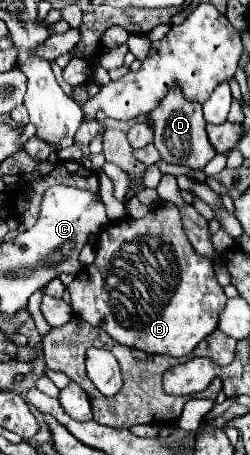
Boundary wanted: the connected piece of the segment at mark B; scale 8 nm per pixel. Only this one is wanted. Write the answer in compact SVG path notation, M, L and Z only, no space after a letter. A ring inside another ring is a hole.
M168 201L142 219L124 217L112 221L98 235L96 261L88 265L88 271L86 267L82 269L84 271L68 285L74 315L104 329L114 341L132 349L142 349L150 355L190 355L192 349L218 327L218 313L226 303L226 295L214 275L212 259L194 253L182 229L180 213L176 205Z

